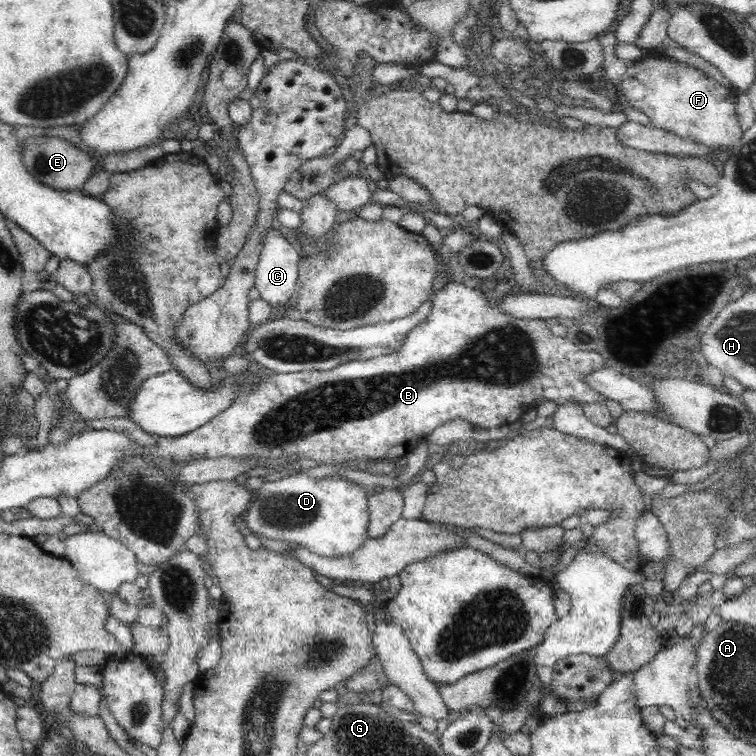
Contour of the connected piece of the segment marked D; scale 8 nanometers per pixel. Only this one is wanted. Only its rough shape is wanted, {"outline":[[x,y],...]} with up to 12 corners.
{"outline":[[288,476],[254,492],[251,533],[318,556],[367,540],[366,494]]}

